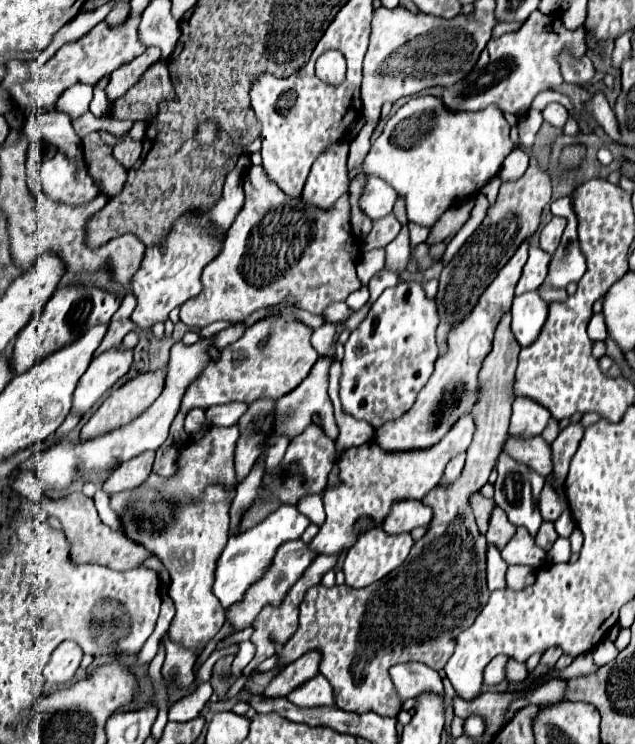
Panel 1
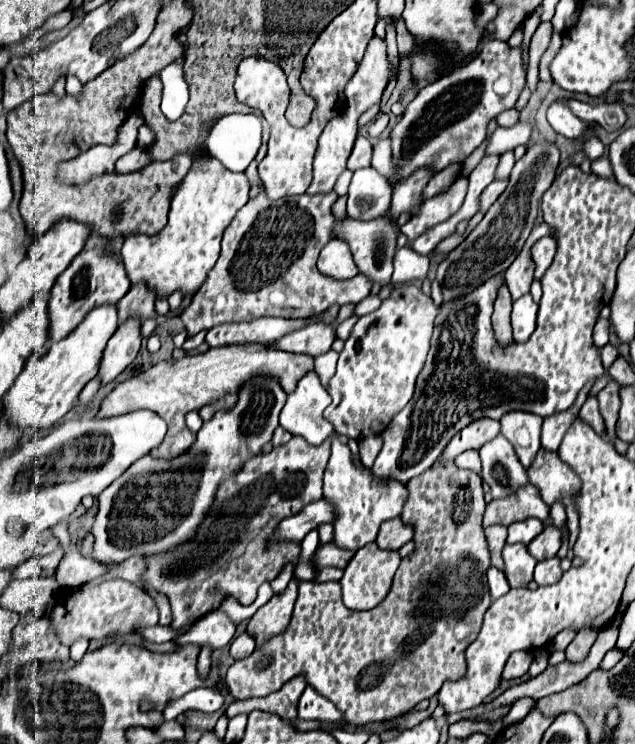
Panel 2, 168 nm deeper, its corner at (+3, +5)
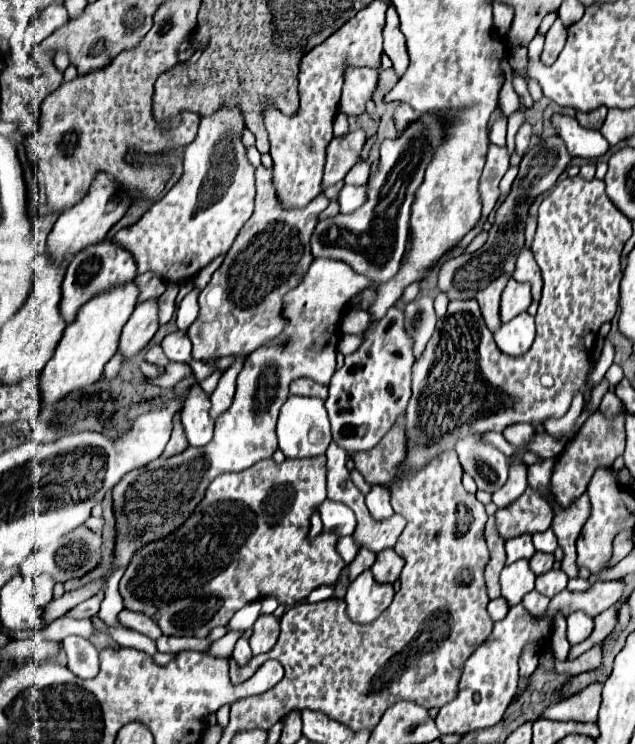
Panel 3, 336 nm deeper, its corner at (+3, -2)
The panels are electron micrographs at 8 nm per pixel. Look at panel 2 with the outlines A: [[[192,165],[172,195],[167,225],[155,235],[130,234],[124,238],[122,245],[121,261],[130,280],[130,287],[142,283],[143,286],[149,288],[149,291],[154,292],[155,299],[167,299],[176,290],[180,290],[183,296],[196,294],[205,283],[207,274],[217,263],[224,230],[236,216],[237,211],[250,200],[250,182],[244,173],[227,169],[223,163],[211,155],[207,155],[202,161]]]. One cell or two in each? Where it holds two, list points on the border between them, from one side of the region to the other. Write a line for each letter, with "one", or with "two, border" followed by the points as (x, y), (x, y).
A: one

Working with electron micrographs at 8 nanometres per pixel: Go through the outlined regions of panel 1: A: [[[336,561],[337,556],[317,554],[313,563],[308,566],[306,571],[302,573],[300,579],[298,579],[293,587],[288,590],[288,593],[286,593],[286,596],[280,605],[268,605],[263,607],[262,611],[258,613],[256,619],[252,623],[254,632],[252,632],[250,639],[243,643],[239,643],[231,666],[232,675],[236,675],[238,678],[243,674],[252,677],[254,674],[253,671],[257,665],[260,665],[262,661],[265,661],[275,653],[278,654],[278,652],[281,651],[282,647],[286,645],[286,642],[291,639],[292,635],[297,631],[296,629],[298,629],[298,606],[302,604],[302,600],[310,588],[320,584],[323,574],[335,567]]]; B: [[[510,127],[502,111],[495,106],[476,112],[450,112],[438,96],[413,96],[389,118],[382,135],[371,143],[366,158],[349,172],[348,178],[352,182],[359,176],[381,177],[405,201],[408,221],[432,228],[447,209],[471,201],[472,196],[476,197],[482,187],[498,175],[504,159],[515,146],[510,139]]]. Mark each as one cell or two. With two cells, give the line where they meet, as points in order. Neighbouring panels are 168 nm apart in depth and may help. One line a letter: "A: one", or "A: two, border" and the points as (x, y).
A: two, border (248, 640), (252, 643), (255, 650), (253, 656), (242, 670), (243, 673)
B: one

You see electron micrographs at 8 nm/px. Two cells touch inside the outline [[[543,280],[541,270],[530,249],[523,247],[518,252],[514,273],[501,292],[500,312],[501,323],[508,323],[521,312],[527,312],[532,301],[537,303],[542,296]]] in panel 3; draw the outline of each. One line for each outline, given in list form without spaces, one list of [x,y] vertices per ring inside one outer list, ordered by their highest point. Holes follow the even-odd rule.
[[[525,246],[518,252],[516,263],[514,263],[514,273],[511,277],[519,283],[530,284],[532,301],[537,303],[541,299],[543,288],[541,270],[538,270],[531,250]]]
[[[512,277],[501,292],[501,302],[498,311],[500,312],[501,323],[508,323],[521,312],[527,312],[531,305],[531,286],[529,283],[519,283]]]

